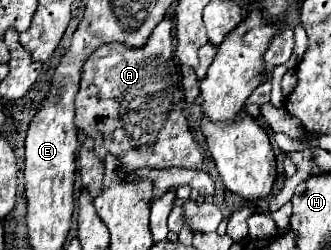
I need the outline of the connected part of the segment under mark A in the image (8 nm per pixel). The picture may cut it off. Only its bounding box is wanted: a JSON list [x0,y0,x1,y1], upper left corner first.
[76,18,202,170]

